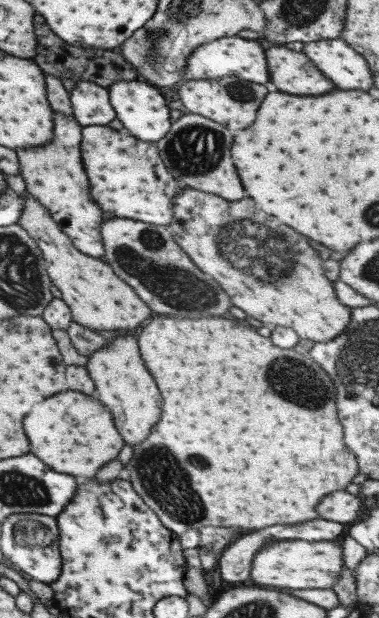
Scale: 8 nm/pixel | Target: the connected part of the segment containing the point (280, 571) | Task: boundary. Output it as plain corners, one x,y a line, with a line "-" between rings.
274,541
254,555
252,577
254,583
286,587
288,589
326,589
337,583
342,573
343,551
337,541

